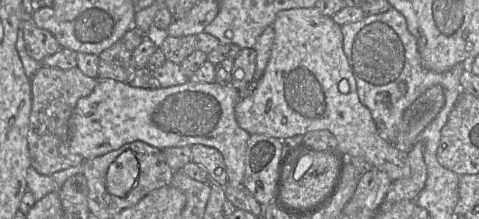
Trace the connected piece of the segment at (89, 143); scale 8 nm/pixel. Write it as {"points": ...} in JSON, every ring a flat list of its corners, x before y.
{"points":[[113,79,99,80,94,90,88,96,80,98,76,104,70,119,69,149,88,160,134,141,142,141,162,150,201,144,213,147,222,154,228,183,240,184,245,176,247,142,251,136,239,127,235,118,235,106,241,99,242,94,232,85,222,86,216,82,205,83,195,79,182,85,157,89,132,87,127,82]]}

